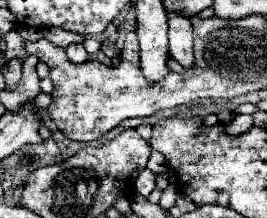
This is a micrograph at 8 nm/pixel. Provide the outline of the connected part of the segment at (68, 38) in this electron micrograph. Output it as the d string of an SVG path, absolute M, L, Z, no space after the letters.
M58 27L44 29L44 37L46 37L48 41L54 41L56 45L60 45L60 47L64 47L64 49L66 49L70 43L84 43L84 39L86 39L86 37L82 37L82 35L76 35L76 33L58 29Z

